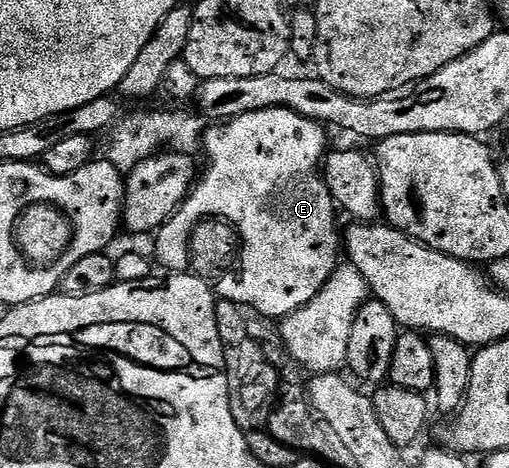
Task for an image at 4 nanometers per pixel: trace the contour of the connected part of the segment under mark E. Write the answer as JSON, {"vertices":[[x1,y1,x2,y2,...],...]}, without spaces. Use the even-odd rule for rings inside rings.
{"vertices":[[261,109,260,111,252,111,248,115,240,115,239,117,234,117,230,121,225,123,214,123,207,128,204,138,204,153,210,156,211,165,207,167,206,174,199,176,197,178,196,184,193,189,190,191,190,196,186,198,185,201,182,202,182,205,174,214,172,214,167,221,162,225,161,229,157,230,156,236,153,238,154,241,154,253,153,256,156,258,158,256,158,261,160,264,166,268,166,271,170,273,182,273,182,265,186,265,186,233,190,233,190,225,194,225,194,221,198,221,198,217,202,217,202,213,226,213,226,217,234,217,234,221,238,221,238,225,242,225,242,233,246,233,246,248,247,252,244,258,243,263,241,264,240,275,238,277,234,277,232,279,228,279,227,281,222,281,220,288,223,289,225,300,231,301,232,303,236,303,240,307,247,307,246,305,251,305,254,309,259,309,257,311,263,318,266,319,281,319,287,317,289,313,296,312,300,307,304,307,307,305,313,297,315,297,319,291,324,287,324,283,328,283,328,279,333,275,334,270,338,268,340,264,340,258,338,258,338,253,340,257,340,229,338,233,338,225,334,222,334,213,336,214,336,206,334,200,332,199,332,195,328,191,328,187,326,186,326,180,322,178,322,163,328,152,328,146,326,146,326,133,327,130,323,128,319,122,313,121,312,119,308,119,304,115,300,115,296,111,292,111,291,109]]}

